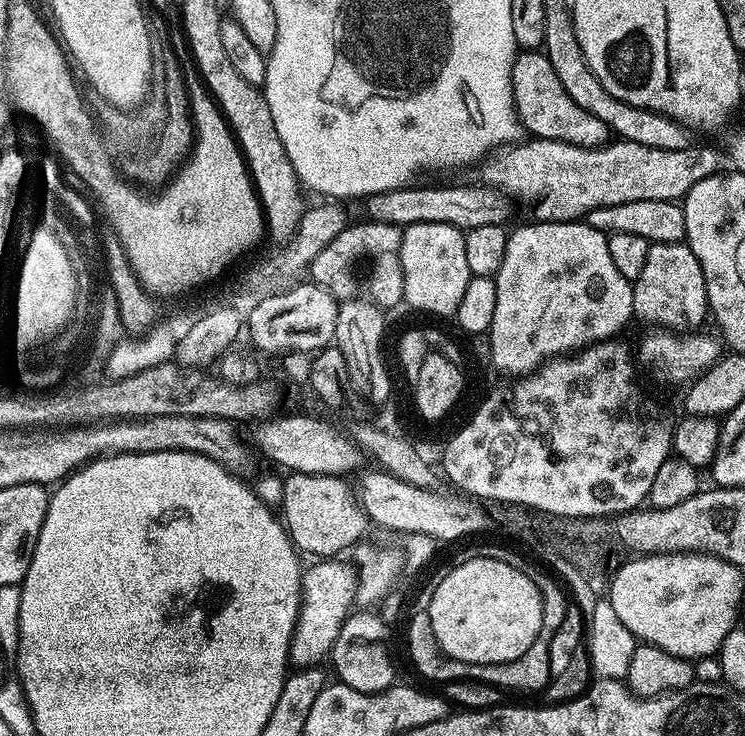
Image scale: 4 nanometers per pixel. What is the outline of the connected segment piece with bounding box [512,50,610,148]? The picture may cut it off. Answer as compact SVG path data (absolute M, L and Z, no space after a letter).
M524 50L517 55L512 71L512 93L521 125L527 131L529 128L533 137L566 142L579 148L602 148L609 143L610 131L606 122L582 110L582 106L562 90L562 82L558 82L558 74L554 74L554 66L550 66L543 51Z

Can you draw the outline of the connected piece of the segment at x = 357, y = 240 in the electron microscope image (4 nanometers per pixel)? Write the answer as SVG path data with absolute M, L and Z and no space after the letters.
M367 222L368 224L349 223L318 258L310 266L310 276L317 284L321 284L327 292L341 301L350 300L363 294L389 310L404 298L404 275L400 261L403 231L394 224Z

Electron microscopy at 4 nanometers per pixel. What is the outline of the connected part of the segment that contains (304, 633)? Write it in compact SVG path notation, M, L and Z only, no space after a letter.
M322 558L301 575L301 602L288 649L289 663L303 670L323 663L330 655L344 621L359 597L359 569L342 558Z

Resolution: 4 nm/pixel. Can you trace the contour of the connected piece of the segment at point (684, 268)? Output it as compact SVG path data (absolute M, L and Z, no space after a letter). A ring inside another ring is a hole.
M649 243L646 254L646 267L632 286L632 310L635 319L648 324L661 324L664 330L676 334L688 334L700 330L704 319L709 319L708 295L704 285L702 266L698 258L688 249L687 243ZM694 328L694 329L691 329Z

